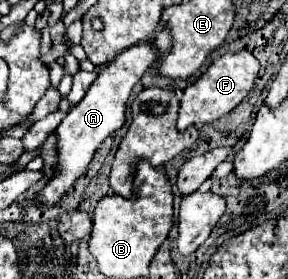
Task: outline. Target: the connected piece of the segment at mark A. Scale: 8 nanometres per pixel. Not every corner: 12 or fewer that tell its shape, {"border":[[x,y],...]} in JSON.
{"border":[[136,44],[106,64],[56,128],[56,204],[126,122],[126,100],[162,56]]}

